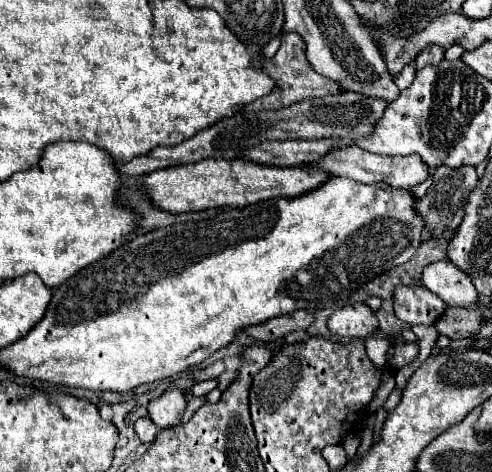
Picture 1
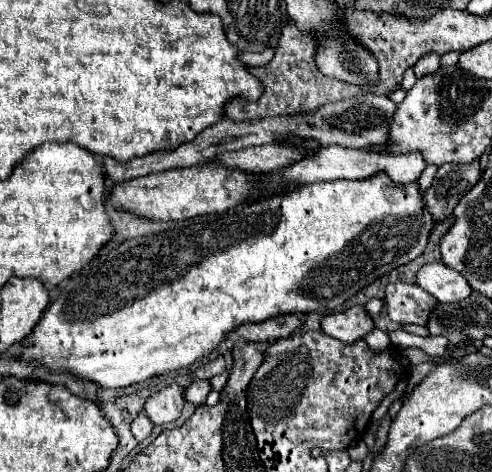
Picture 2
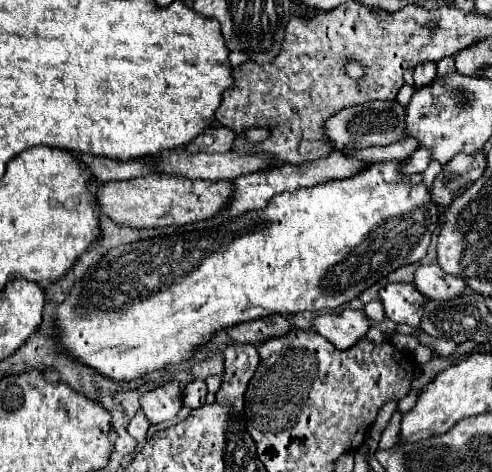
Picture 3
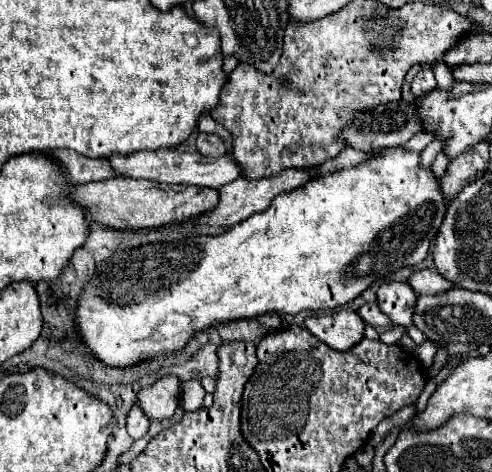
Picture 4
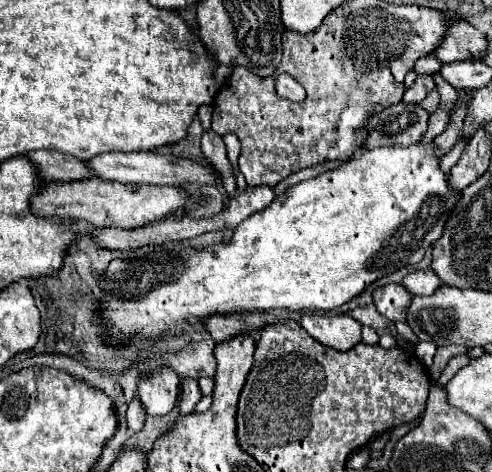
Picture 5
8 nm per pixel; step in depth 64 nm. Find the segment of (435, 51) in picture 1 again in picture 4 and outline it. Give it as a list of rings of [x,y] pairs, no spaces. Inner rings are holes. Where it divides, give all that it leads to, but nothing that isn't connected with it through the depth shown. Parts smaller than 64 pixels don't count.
[[[422,70],[422,72],[418,72],[418,76],[412,80],[412,94],[414,94],[414,98],[420,98],[420,96],[424,96],[426,92],[432,92],[434,88],[436,88],[436,80],[434,80],[432,70]]]

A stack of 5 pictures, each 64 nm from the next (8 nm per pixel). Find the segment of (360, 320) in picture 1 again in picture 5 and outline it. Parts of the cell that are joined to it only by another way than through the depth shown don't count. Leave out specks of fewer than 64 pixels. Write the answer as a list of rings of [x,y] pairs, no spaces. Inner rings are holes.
[[[304,314],[300,326],[320,344],[334,350],[350,350],[360,342],[360,324],[350,316]]]

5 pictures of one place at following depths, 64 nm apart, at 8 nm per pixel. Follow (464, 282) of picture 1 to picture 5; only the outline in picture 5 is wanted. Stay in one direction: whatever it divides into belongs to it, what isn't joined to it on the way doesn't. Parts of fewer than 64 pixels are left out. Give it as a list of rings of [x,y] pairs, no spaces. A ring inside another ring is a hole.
[[[428,268],[428,270],[414,270],[410,274],[404,276],[402,286],[410,292],[410,294],[420,294],[420,296],[428,296],[432,292],[436,292],[436,288],[440,286],[440,278]]]

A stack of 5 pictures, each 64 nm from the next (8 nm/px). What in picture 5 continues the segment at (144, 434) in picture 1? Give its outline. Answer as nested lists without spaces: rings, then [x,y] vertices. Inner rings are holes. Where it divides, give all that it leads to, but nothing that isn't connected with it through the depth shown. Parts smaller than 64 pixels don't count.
[[[134,398],[128,406],[128,428],[132,432],[138,432],[138,430],[142,430],[142,426],[144,426],[144,408],[142,408],[140,400]]]

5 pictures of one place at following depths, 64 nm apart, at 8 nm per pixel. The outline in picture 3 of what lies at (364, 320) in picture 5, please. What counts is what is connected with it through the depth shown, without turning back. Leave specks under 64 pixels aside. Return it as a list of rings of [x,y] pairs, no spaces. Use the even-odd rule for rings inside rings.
[[[380,300],[368,302],[368,304],[366,304],[366,308],[364,308],[364,312],[366,312],[366,316],[368,316],[368,320],[370,320],[372,324],[378,324],[378,322],[382,322],[382,320],[384,320],[384,310],[382,310]]]

